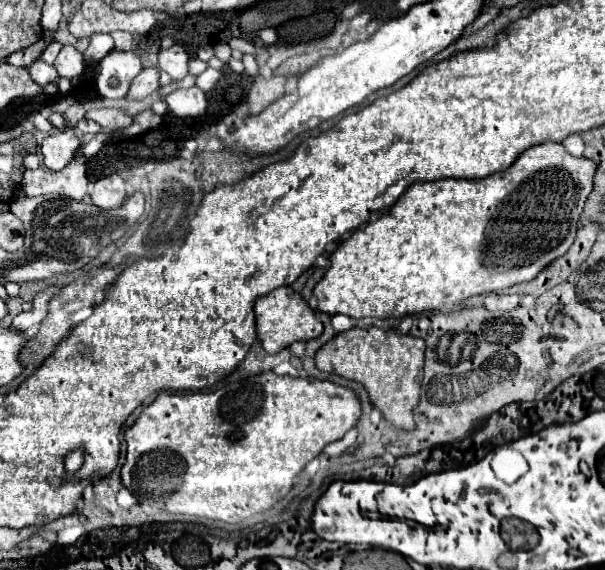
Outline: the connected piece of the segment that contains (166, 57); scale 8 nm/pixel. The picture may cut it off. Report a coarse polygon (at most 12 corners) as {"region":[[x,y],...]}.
{"region":[[174,43],[158,51],[158,67],[172,81],[188,75],[188,53]]}

